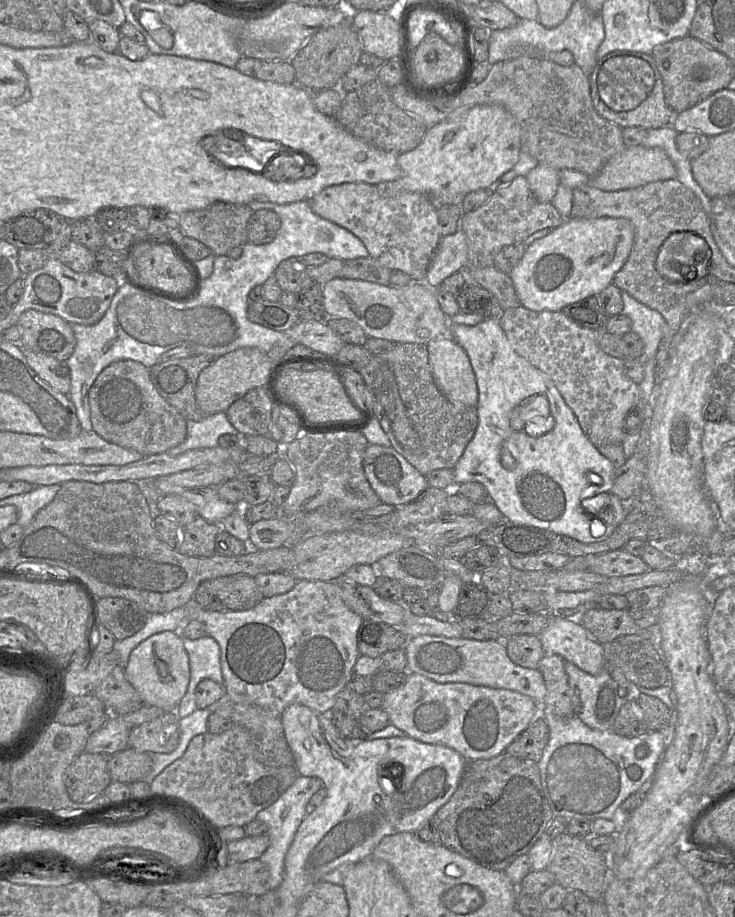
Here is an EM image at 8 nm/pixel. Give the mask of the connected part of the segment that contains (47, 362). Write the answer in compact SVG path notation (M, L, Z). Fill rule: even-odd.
M22 350L31 369L54 390L68 396L71 376L66 362L31 350Z

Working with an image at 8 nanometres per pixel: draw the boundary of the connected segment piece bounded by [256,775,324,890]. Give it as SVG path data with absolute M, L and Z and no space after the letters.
M299 776L294 783L269 807L261 810L256 819L267 825L269 846L259 857L270 870L270 890L276 890L284 878L285 856L295 838L295 835L306 817L309 814L309 802L311 797L324 786L320 778Z

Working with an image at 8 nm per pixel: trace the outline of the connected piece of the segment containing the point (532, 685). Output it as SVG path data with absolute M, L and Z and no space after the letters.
M420 635L409 638L404 647L409 673L418 673L439 683L467 683L497 689L508 689L532 698L543 706L546 685L538 669L515 664L508 656L505 640L474 640Z

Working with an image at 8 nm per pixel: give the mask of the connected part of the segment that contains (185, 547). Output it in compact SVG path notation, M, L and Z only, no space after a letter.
M197 517L181 527L179 550L193 557L212 556L215 554L215 540L221 528L220 523Z

